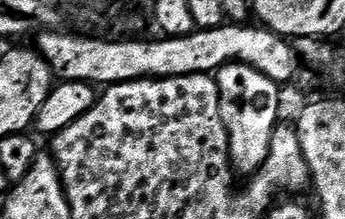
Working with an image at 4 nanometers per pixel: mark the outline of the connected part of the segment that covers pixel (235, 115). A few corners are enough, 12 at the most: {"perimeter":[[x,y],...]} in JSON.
{"perimeter":[[245,63],[215,72],[228,156],[251,177],[272,151],[281,84]]}

